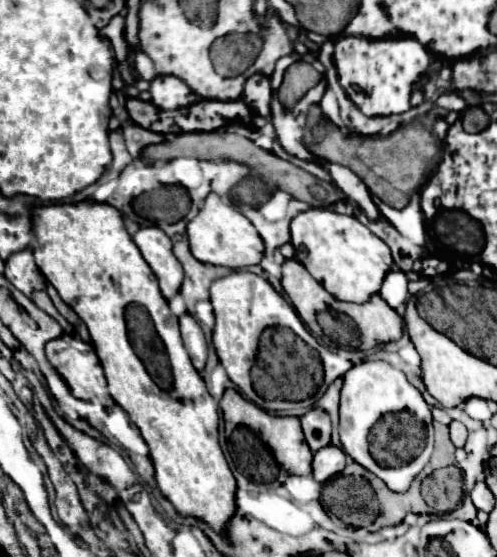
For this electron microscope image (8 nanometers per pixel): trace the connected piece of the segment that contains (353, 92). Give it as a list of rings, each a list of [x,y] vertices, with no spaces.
[[[339,37],[335,41],[333,63],[339,83],[347,97],[367,115],[393,115],[409,111],[413,83],[429,67],[429,51],[413,37],[403,39],[365,39],[365,37]]]

